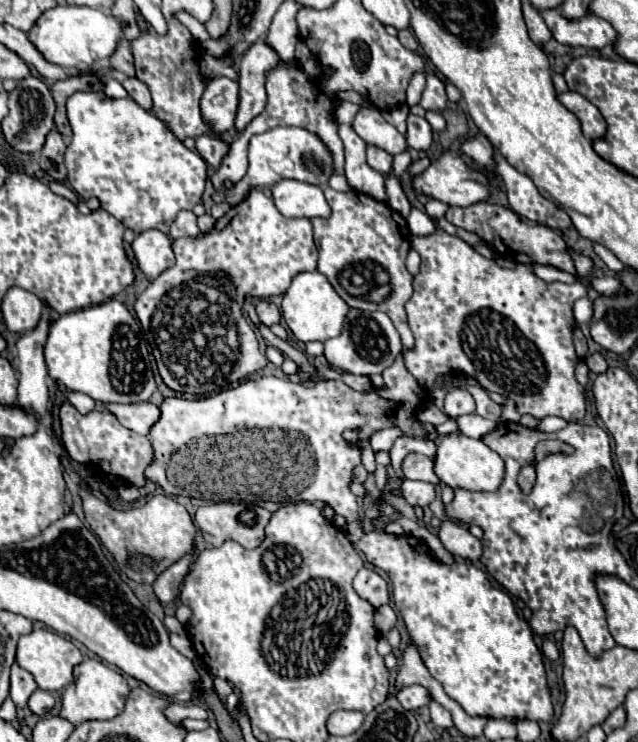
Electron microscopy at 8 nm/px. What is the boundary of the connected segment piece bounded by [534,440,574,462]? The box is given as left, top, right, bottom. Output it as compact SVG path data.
M544 440L539 442L534 450L534 462L538 462L549 454L564 453L572 454L574 448L559 440Z

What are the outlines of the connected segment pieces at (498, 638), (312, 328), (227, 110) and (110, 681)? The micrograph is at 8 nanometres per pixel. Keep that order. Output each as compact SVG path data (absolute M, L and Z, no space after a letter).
M383 530L363 534L363 538L353 546L357 552L361 550L365 554L367 562L389 574L393 582L393 602L399 608L409 636L417 646L427 670L437 682L441 682L447 696L459 702L469 716L551 722L551 688L547 682L541 650L533 640L533 632L529 624L517 616L509 594L495 588L481 568L473 566L467 560L447 566L435 560L429 554L427 544L419 538L391 536Z
M305 272L293 278L289 290L283 294L281 304L281 316L285 318L289 330L293 336L301 342L325 342L329 338L335 338L341 332L343 320L349 312L349 306L339 298L339 294L329 286L329 280L321 272Z
M213 78L201 98L201 112L213 132L225 132L233 126L239 106L239 82L231 78Z
M83 660L79 666L75 666L75 680L63 692L63 698L61 698L63 708L59 716L69 720L71 724L81 724L91 718L111 720L123 712L127 696L129 696L129 684L123 678L123 674L111 670L99 660Z

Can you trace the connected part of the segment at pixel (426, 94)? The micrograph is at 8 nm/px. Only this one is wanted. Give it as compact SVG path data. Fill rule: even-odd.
M427 74L427 86L423 90L421 102L425 110L443 110L447 106L447 92L445 82L437 74Z

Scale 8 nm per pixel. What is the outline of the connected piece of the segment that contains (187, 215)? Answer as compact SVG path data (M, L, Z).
M183 210L181 214L177 214L177 220L171 226L169 236L175 238L197 238L201 234L199 226L197 226L197 216L193 212Z

